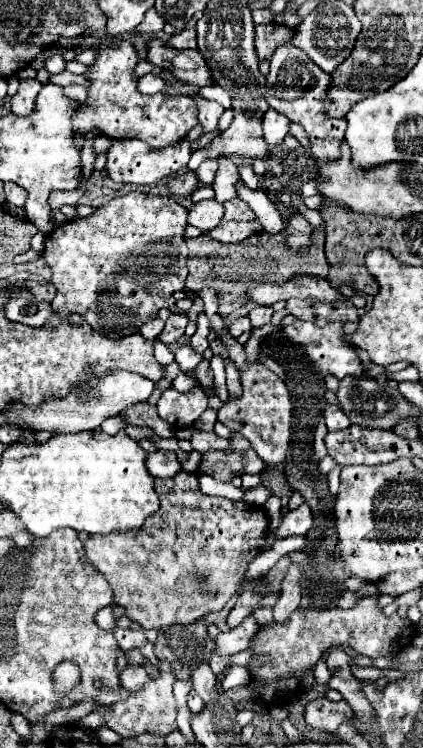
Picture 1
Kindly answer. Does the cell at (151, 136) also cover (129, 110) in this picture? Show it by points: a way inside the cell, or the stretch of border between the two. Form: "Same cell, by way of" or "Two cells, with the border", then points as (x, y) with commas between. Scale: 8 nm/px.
Same cell, by way of (140, 125)

